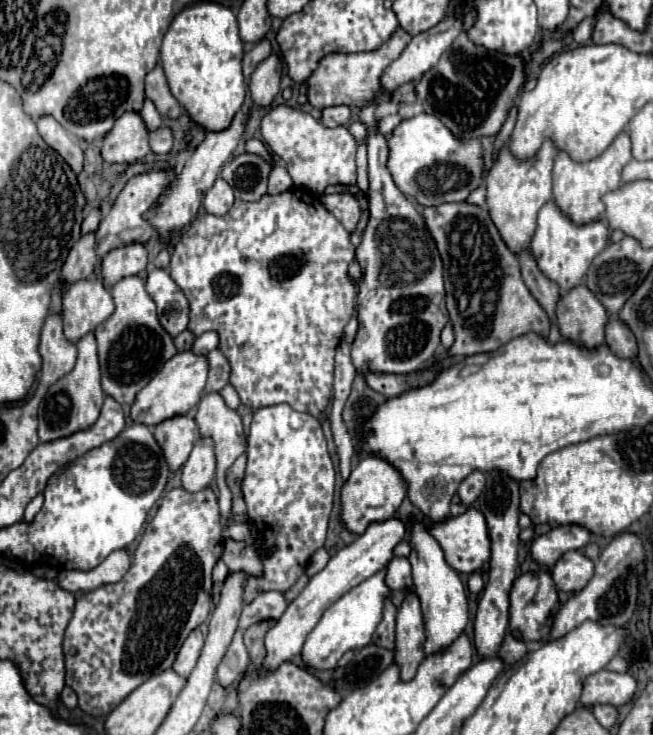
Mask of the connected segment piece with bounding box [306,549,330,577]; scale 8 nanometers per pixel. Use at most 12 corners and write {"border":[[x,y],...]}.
{"border":[[324,549],[312,555],[306,567],[308,577],[316,575],[326,563],[328,553]]}

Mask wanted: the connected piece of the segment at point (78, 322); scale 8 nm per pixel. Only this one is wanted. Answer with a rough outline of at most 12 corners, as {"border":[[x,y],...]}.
{"border":[[82,279],[62,299],[64,335],[78,341],[114,311],[102,279]]}

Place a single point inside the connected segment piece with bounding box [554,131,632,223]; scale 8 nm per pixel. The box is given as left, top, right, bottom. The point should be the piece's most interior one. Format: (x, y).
(578, 187)

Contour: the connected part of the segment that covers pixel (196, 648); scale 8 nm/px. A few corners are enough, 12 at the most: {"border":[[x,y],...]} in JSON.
{"border":[[194,629],[178,651],[174,671],[188,677],[200,657],[204,635]]}

